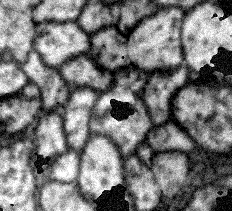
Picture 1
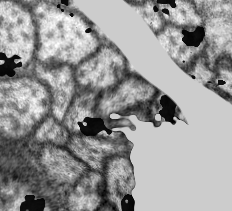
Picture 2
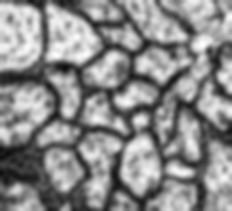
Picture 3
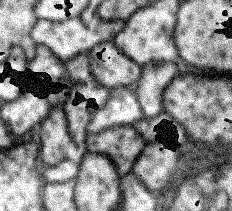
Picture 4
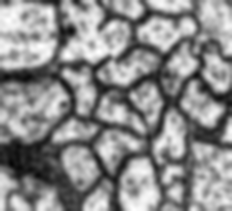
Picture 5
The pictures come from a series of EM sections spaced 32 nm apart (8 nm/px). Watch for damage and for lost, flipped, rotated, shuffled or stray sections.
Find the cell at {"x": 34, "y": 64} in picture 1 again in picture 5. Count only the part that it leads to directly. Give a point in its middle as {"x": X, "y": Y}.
{"x": 181, "y": 66}

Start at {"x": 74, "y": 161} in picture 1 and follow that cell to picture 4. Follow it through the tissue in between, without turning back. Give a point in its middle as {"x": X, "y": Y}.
{"x": 59, "y": 173}

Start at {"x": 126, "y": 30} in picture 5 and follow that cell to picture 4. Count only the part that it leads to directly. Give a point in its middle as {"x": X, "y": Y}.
{"x": 111, "y": 68}

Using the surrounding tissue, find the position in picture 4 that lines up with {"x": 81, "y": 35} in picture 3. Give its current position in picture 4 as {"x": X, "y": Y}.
{"x": 138, "y": 33}

